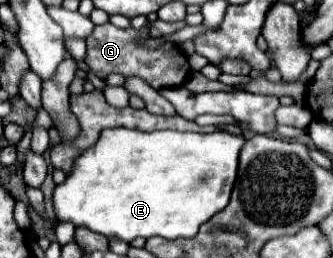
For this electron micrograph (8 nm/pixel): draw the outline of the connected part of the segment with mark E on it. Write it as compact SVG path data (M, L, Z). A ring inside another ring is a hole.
M110 128L102 130L100 140L76 158L72 174L66 182L54 190L54 212L58 220L72 222L74 226L86 226L92 232L104 236L118 236L132 242L138 236L162 236L162 238L188 238L196 236L198 228L208 222L216 212L222 212L230 200L238 176L238 156L246 138L240 134L212 132L194 134L178 130L128 130Z

